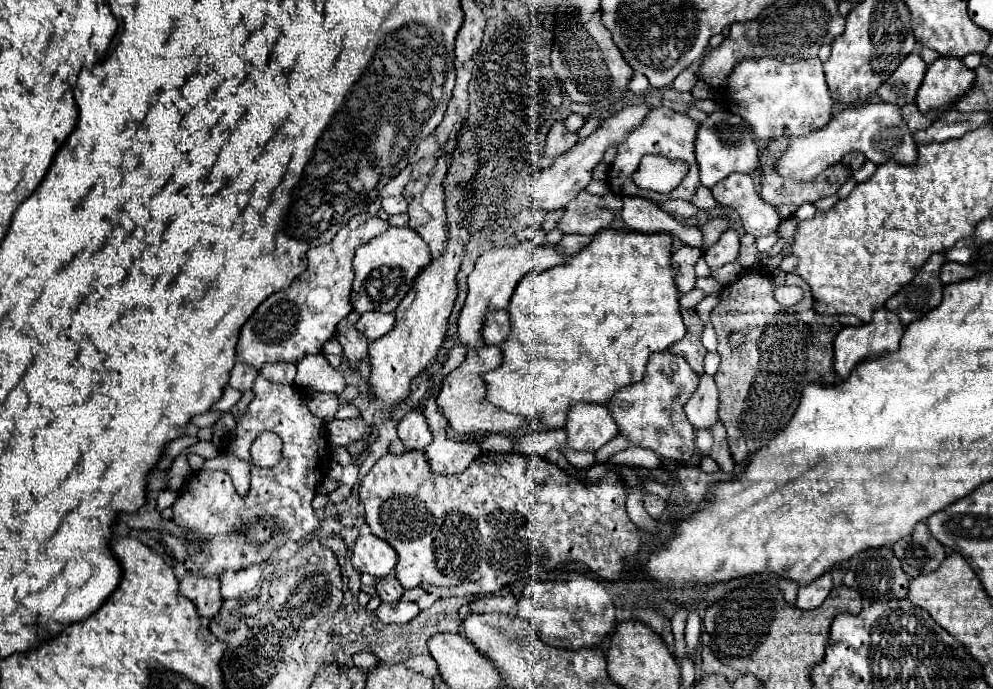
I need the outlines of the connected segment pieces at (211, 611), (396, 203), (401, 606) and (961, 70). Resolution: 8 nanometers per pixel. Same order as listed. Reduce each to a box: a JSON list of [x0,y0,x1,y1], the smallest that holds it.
[[181,571,221,619],[383,195,407,215],[375,601,419,623],[917,57,975,113]]

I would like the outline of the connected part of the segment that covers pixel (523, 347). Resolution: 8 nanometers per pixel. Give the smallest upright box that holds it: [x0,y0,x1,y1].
[481,229,685,429]

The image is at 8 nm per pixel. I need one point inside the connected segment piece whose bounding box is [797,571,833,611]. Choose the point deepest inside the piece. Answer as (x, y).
(812, 596)

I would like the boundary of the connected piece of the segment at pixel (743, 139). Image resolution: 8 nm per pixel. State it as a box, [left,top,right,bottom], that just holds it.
[695,111,759,187]

